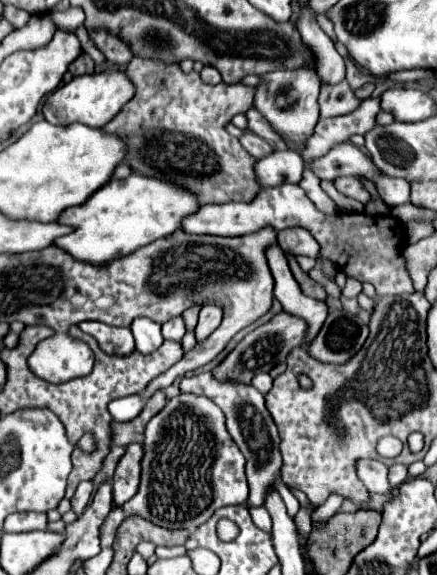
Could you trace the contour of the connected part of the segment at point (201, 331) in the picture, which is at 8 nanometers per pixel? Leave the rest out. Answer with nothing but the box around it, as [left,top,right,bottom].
[196,304,222,340]

